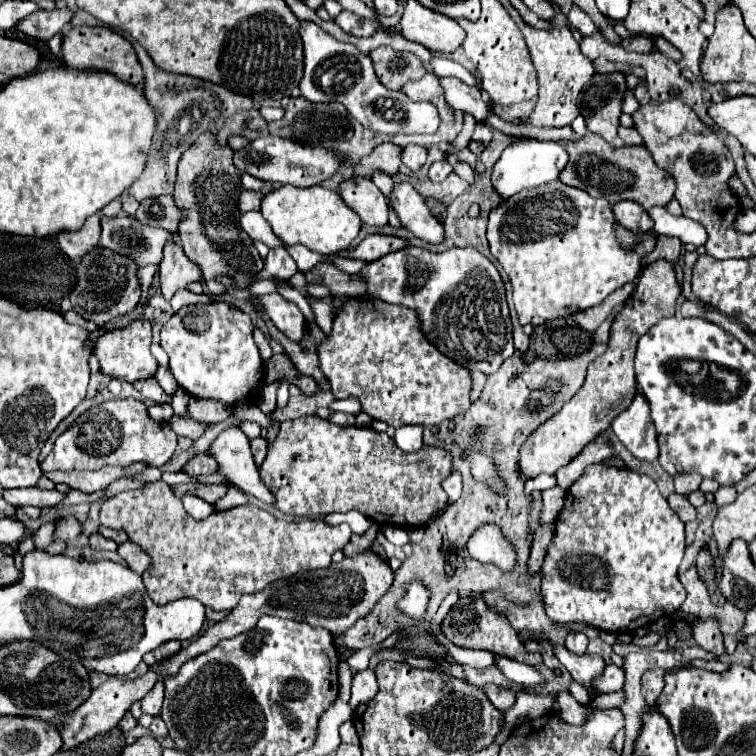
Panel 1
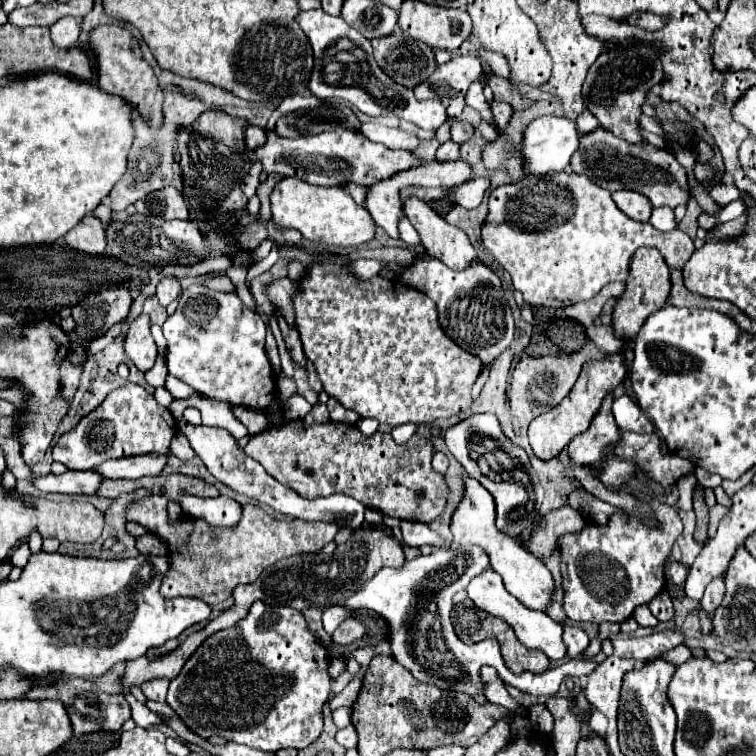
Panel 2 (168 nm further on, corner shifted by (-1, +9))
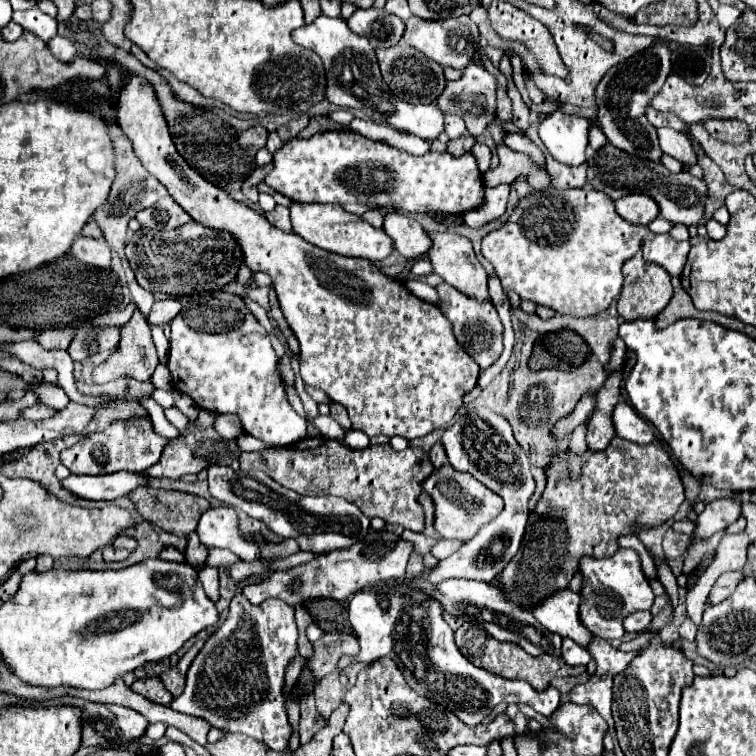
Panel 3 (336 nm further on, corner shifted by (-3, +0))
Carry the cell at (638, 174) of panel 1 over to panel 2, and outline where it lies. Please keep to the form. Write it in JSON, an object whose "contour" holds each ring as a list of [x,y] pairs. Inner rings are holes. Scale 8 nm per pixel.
{"contour":[[[598,127],[592,133],[580,135],[580,147],[570,159],[570,169],[574,173],[586,175],[596,185],[608,189],[610,193],[620,189],[630,189],[636,193],[642,193],[650,199],[652,207],[676,207],[680,203],[688,203],[688,183],[686,183],[686,171],[676,161],[674,153],[668,149],[658,149],[648,143],[628,143],[622,141],[610,131]]]}

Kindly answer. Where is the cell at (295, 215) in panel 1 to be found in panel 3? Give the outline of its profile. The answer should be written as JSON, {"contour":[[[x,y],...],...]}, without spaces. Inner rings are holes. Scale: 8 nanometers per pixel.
{"contour":[[[294,202],[290,206],[290,218],[292,218],[292,228],[298,236],[302,236],[306,242],[310,242],[318,248],[324,248],[328,252],[334,252],[334,254],[368,258],[368,260],[376,262],[376,260],[384,260],[394,250],[394,244],[384,230],[378,230],[378,228],[370,226],[366,220],[362,220],[360,216],[346,212],[340,204]]]}

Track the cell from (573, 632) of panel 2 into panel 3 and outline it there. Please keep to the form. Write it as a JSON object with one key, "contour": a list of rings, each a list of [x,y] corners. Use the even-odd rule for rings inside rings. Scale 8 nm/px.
{"contour":[[[564,638],[564,644],[562,644],[562,658],[568,666],[586,666],[592,656],[586,648],[580,648],[576,642]]]}

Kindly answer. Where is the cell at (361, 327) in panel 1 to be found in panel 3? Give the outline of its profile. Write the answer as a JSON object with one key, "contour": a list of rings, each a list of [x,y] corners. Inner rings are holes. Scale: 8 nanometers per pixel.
{"contour":[[[138,76],[130,78],[120,92],[118,126],[132,142],[134,152],[144,168],[166,186],[170,196],[196,222],[208,228],[228,230],[244,248],[246,266],[252,272],[266,272],[272,278],[280,308],[300,342],[302,380],[308,386],[326,392],[332,402],[342,404],[352,420],[352,430],[360,430],[368,436],[384,434],[388,438],[402,436],[406,440],[414,440],[452,422],[456,410],[462,406],[462,396],[474,388],[480,368],[474,358],[456,342],[452,324],[438,306],[416,298],[404,282],[386,276],[372,260],[338,256],[312,246],[294,232],[282,232],[274,228],[260,212],[236,202],[226,190],[204,180],[178,154],[152,86]]]}

